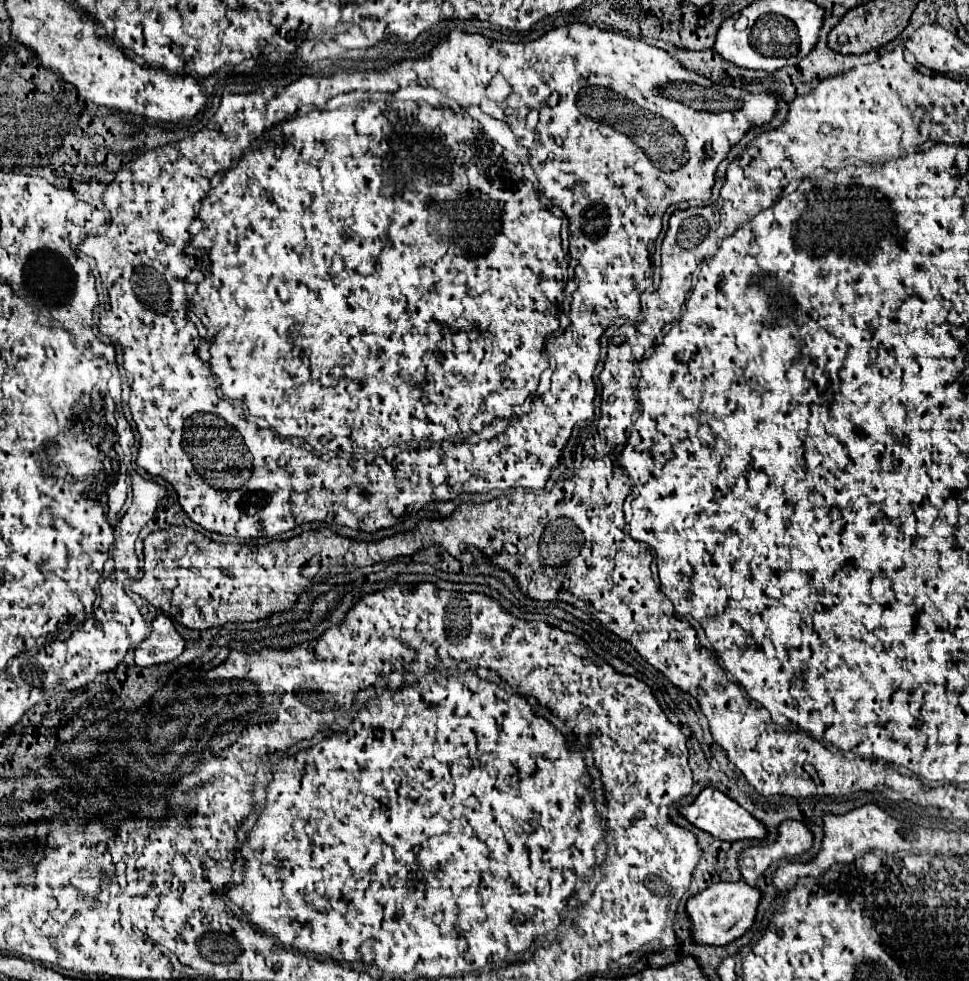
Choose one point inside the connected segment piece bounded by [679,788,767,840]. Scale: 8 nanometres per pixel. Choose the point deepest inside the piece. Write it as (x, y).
(714, 812)

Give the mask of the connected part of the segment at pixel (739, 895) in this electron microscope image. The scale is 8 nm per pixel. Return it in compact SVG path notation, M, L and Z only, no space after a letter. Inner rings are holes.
M743 880L717 882L717 884L711 884L697 894L693 894L685 906L685 914L691 922L689 932L691 932L693 942L711 944L711 946L725 946L725 944L737 940L753 924L759 900L761 900L759 890L749 886L749 884L743 884Z

